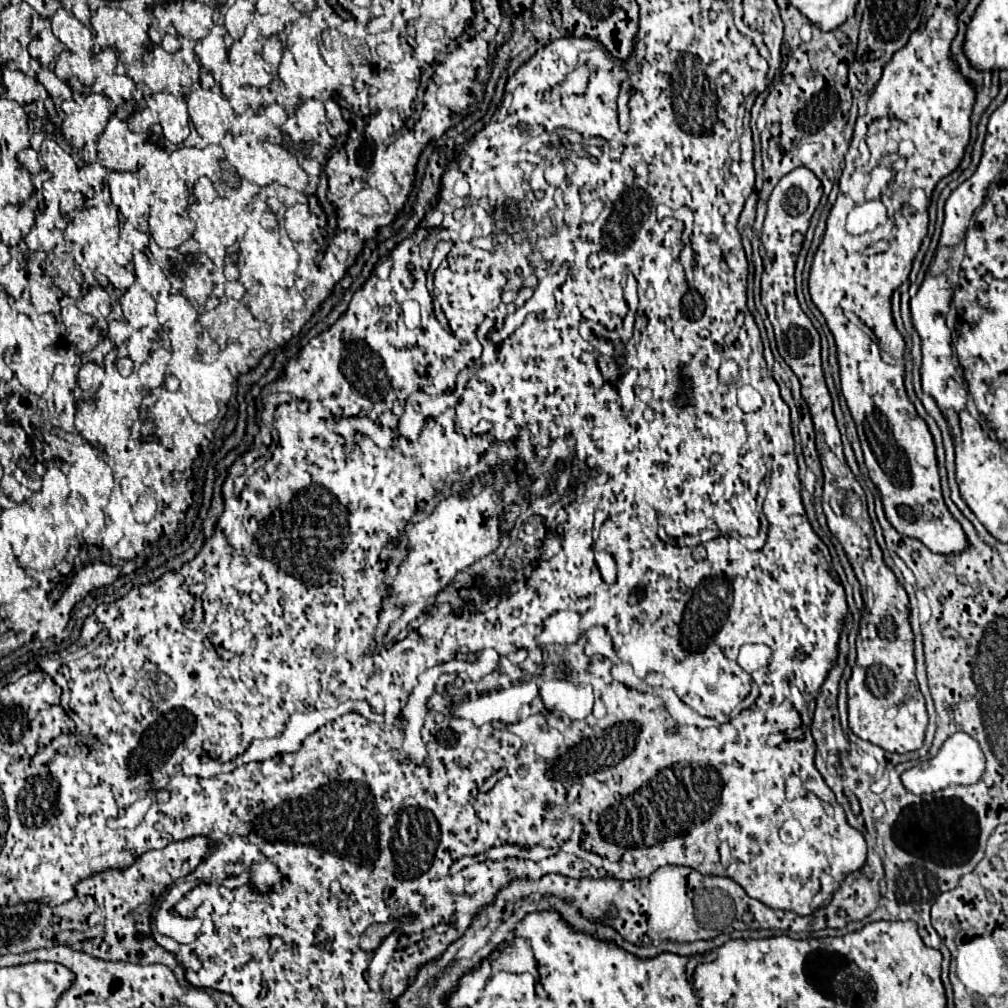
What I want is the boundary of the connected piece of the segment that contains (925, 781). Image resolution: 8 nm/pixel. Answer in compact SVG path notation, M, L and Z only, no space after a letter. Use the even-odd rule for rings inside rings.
M958 732L944 742L938 756L906 770L902 774L902 782L914 794L930 794L930 792L938 792L938 790L952 786L952 784L962 784L962 786L974 784L982 778L982 774L984 774L984 754L982 754L978 742L972 736Z

